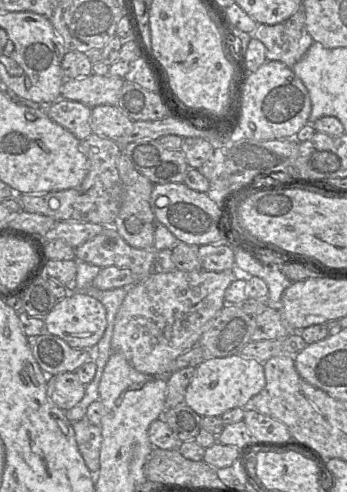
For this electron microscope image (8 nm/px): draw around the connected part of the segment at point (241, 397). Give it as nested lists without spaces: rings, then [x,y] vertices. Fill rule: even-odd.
[[[240,354],[208,358],[196,367],[184,396],[184,403],[201,417],[220,417],[234,408],[247,408],[250,400],[265,386],[263,363]]]

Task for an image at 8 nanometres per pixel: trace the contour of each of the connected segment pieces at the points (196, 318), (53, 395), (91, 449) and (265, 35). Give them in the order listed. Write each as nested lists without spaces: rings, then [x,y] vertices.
[[[234,268],[222,272],[156,270],[127,289],[111,340],[112,353],[123,355],[137,371],[168,376],[173,361],[198,344],[210,321],[226,305],[225,291],[235,280]]]
[[[75,372],[48,376],[47,396],[59,409],[67,411],[77,405],[85,394],[85,385]]]
[[[86,418],[72,424],[78,449],[86,466],[94,475],[100,468],[101,429]]]
[[[303,3],[287,20],[277,24],[258,24],[252,37],[259,39],[267,49],[267,60],[278,60],[293,67],[308,51],[314,39],[308,32]]]

